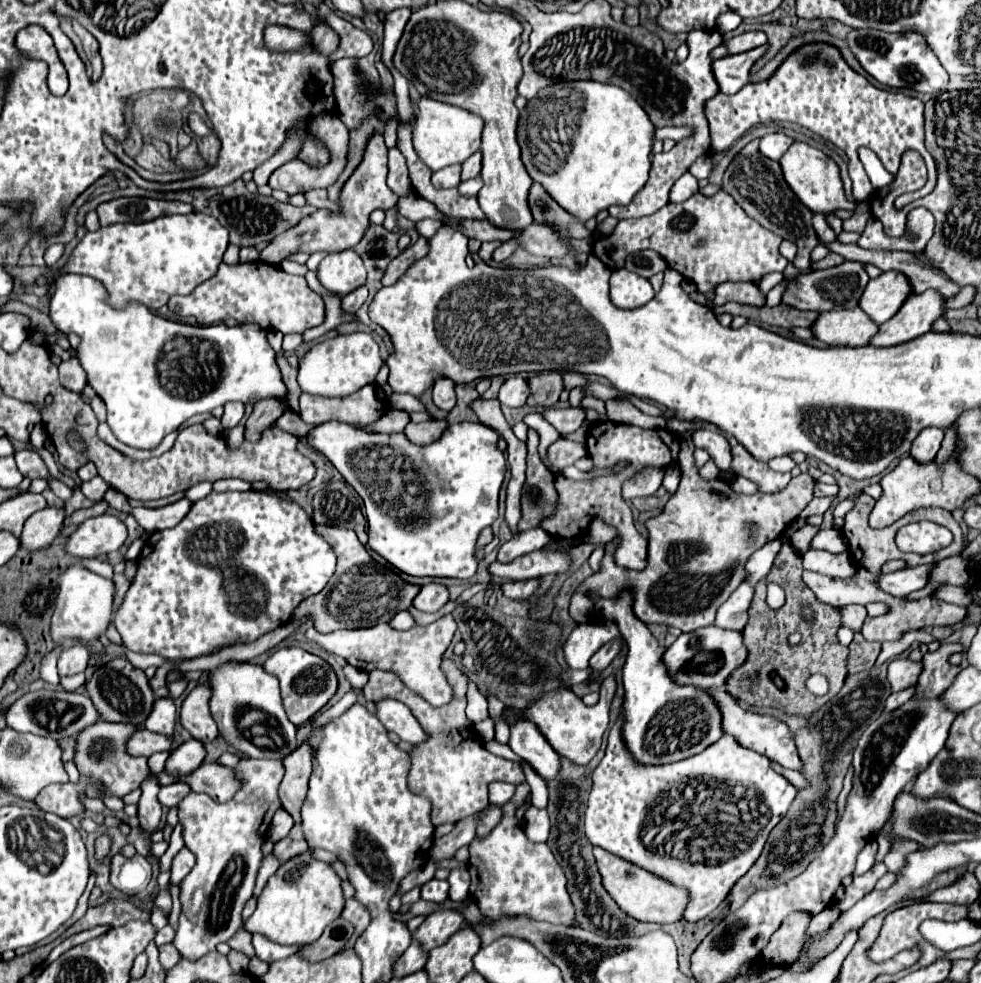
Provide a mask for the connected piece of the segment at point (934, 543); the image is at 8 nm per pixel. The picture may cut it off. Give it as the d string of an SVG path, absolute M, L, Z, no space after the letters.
M930 521L910 523L896 533L896 545L900 551L912 551L920 555L934 553L950 543L952 543L952 533L946 527Z

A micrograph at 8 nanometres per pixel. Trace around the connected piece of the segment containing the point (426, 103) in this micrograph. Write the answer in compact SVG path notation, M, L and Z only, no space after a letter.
M422 97L418 101L418 111L416 111L414 147L420 159L424 159L424 163L432 171L438 171L454 163L464 163L472 153L476 153L480 149L482 127L484 127L484 121L480 115L454 105L434 101L430 97Z

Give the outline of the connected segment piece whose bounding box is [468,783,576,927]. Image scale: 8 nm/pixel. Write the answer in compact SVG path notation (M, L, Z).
M524 783L516 787L514 797L502 805L500 823L486 835L474 837L468 845L470 859L468 870L471 877L470 899L480 907L482 915L498 921L502 917L526 915L534 921L548 921L552 925L576 927L574 905L566 889L566 875L558 865L548 845L532 843L516 819L516 809L524 803L530 787Z

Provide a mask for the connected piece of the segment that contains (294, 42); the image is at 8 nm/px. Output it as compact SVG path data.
M268 27L264 31L266 47L272 51L292 51L308 43L308 35L288 27Z

